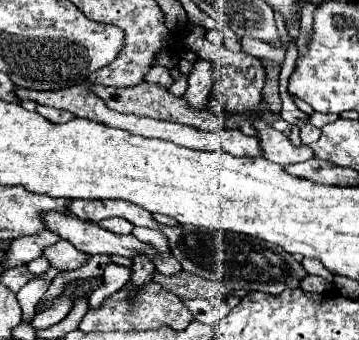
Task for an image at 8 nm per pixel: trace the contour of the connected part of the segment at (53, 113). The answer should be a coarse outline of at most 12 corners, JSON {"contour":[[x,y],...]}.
{"contour":[[37,106],[37,112],[53,124],[75,118],[71,112]]}

